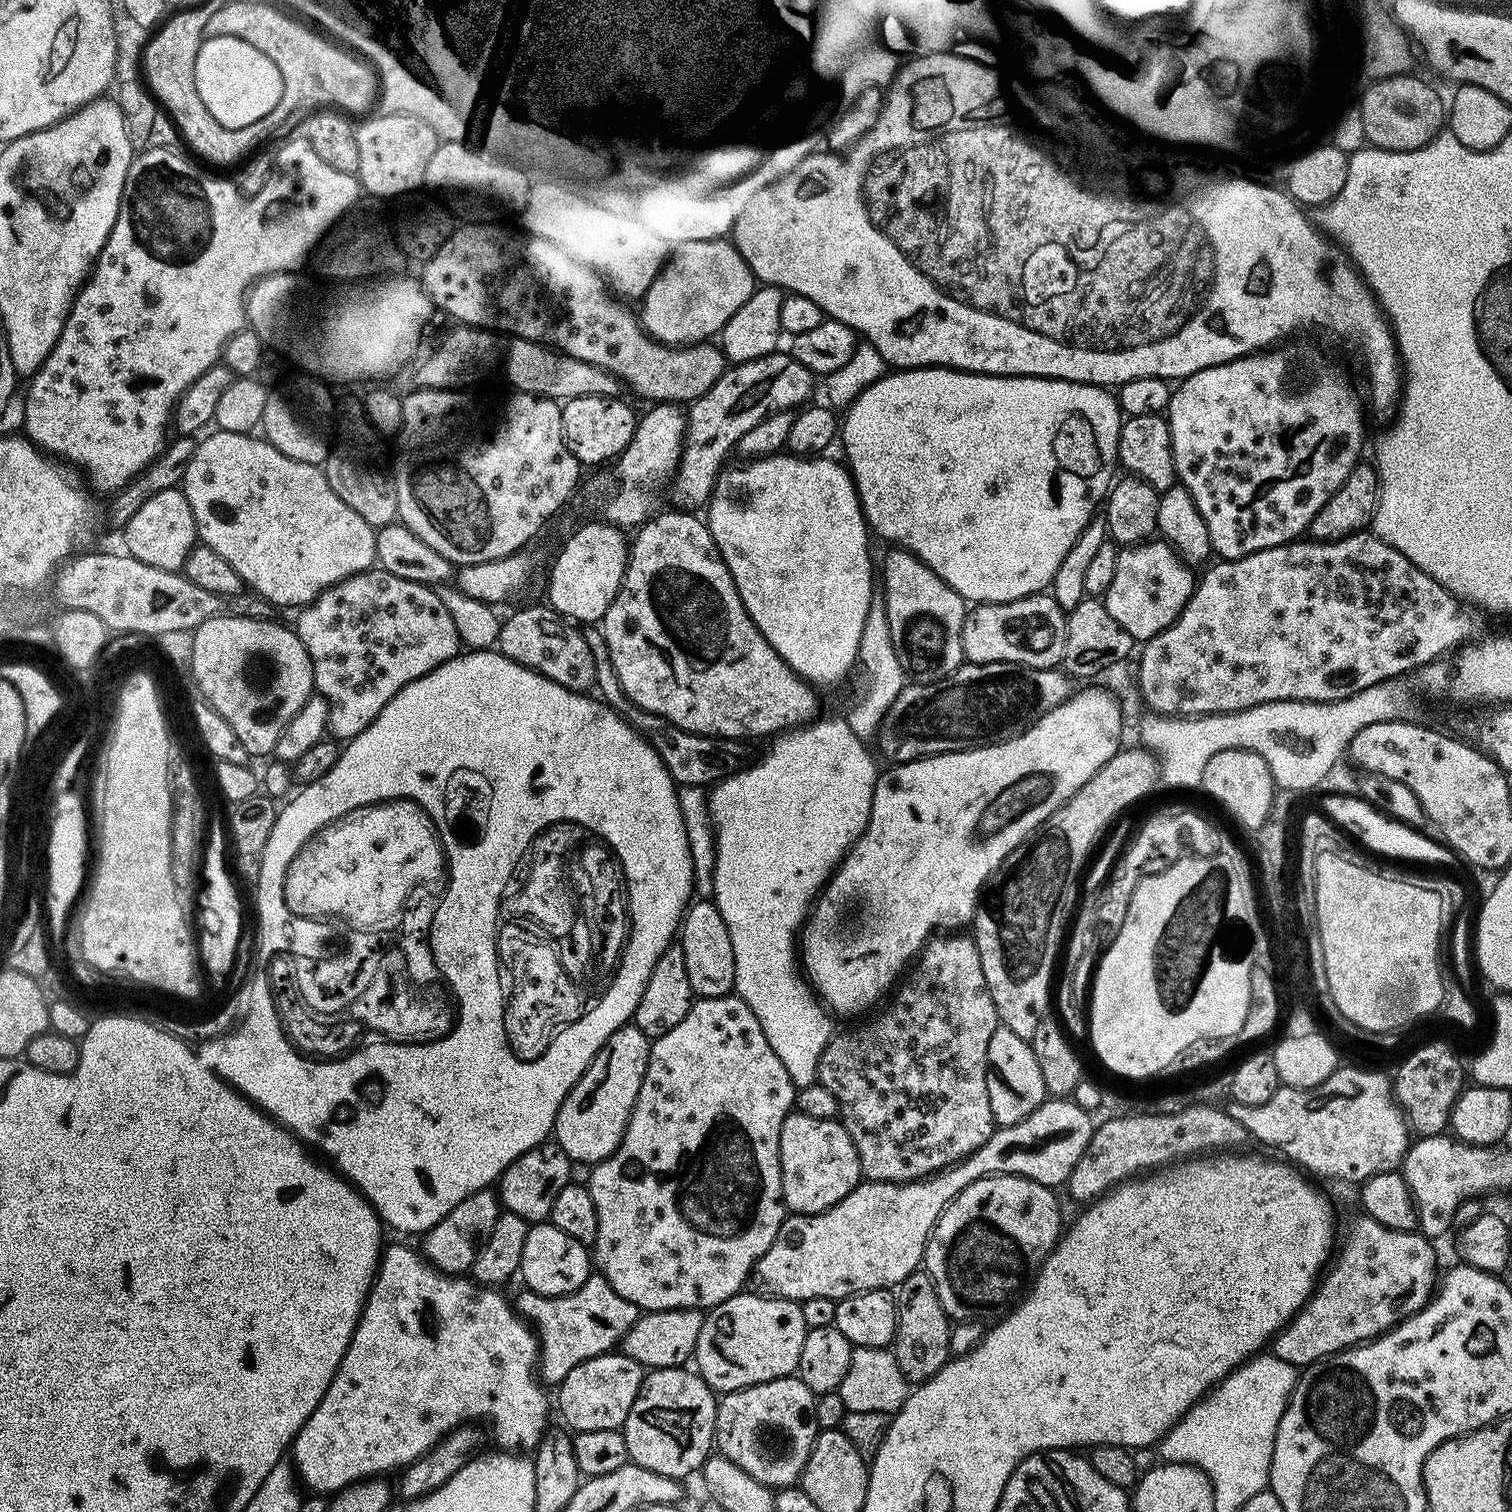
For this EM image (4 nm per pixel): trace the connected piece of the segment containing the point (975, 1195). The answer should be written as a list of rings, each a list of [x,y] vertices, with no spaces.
[[[983,1176],[963,1188],[941,1210],[924,1247],[922,1268],[934,1282],[949,1321],[992,1322],[1003,1317],[1009,1305],[1023,1297],[1062,1235],[1059,1204],[1053,1189],[1025,1176]]]

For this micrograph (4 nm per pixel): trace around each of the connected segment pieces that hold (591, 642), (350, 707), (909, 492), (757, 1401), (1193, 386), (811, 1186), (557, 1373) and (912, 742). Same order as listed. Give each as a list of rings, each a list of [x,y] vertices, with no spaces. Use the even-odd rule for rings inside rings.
[[[590,626],[583,633],[590,652],[595,655],[595,687],[600,690],[599,697],[655,750],[658,758],[662,758],[666,770],[672,775],[677,785],[686,788],[704,788],[723,780],[724,777],[732,775],[733,772],[739,772],[741,768],[745,767],[746,759],[744,760],[743,748],[745,745],[743,743],[735,740],[717,742],[706,736],[695,736],[692,732],[674,726],[666,718],[662,718],[650,710],[642,710],[642,706],[638,706],[631,700],[622,690],[621,683],[618,682],[613,663],[610,662],[609,650],[605,646],[603,631]]]
[[[373,566],[358,576],[351,576],[349,580],[344,580],[340,584],[333,584],[311,604],[303,605],[295,613],[295,616],[294,631],[312,663],[312,682],[315,691],[328,704],[328,732],[331,735],[336,735],[340,742],[347,742],[358,734],[362,734],[362,730],[366,730],[366,726],[370,726],[370,722],[374,722],[374,718],[378,718],[378,714],[386,706],[386,702],[390,702],[390,698],[394,698],[394,694],[398,694],[398,690],[410,686],[410,682],[414,682],[418,678],[430,674],[435,668],[445,664],[447,660],[452,660],[462,648],[458,630],[455,629],[450,611],[446,610],[446,606],[442,604],[442,598],[438,598],[432,586],[395,577],[394,574],[384,572],[379,566]]]
[[[948,368],[896,370],[891,374],[885,374],[878,383],[863,392],[853,404],[848,405],[843,413],[842,423],[838,428],[839,443],[841,445],[844,443],[845,458],[843,457],[843,459],[852,473],[852,481],[856,484],[856,493],[860,495],[860,507],[864,510],[864,519],[868,521],[869,529],[875,535],[877,532],[882,539],[889,540],[889,545],[912,552],[934,574],[938,574],[938,578],[944,580],[958,595],[964,597],[965,601],[982,604],[1001,604],[1011,600],[1020,600],[1023,596],[1035,596],[1043,593],[1051,585],[1058,566],[1062,566],[1062,558],[1066,558],[1066,554],[1070,550],[1070,546],[1074,546],[1078,534],[1082,534],[1084,527],[1094,519],[1095,512],[1092,511],[1095,510],[1096,503],[1099,502],[1100,504],[1109,495],[1118,476],[1118,438],[1120,437],[1122,413],[1119,399],[1113,393],[1111,396],[1108,392],[1111,391],[1099,384],[1071,384],[1069,380],[1047,380],[1041,376],[982,376],[973,372],[958,372],[955,369]]]
[[[796,1374],[739,1388],[737,1392],[723,1393],[716,1406],[715,1451],[734,1462],[734,1466],[746,1470],[750,1478],[762,1482],[767,1488],[779,1490],[793,1487],[804,1473],[816,1435],[822,1431],[816,1421],[817,1399],[817,1393],[812,1392],[810,1386],[806,1386],[806,1382],[802,1382]]]
[[[1292,344],[1289,348],[1276,346],[1271,350],[1261,350],[1250,356],[1239,356],[1228,364],[1219,364],[1193,376],[1186,376],[1175,385],[1172,397],[1168,400],[1166,419],[1170,438],[1172,439],[1172,457],[1174,470],[1179,487],[1188,492],[1198,514],[1205,520],[1209,530],[1211,551],[1221,561],[1237,560],[1258,550],[1273,548],[1279,544],[1287,544],[1303,537],[1308,530],[1308,524],[1326,506],[1330,494],[1334,494],[1346,482],[1346,478],[1356,465],[1361,463],[1360,451],[1364,448],[1364,408],[1360,405],[1360,396],[1356,388],[1340,372],[1328,372],[1324,360],[1312,348],[1306,345]]]
[[[791,1111],[782,1122],[780,1173],[784,1207],[789,1213],[813,1216],[842,1202],[862,1182],[858,1150],[839,1119],[810,1118]]]
[[[599,1274],[589,1275],[588,1281],[579,1290],[567,1292],[565,1296],[539,1296],[537,1292],[521,1290],[516,1300],[514,1296],[514,1307],[525,1320],[534,1325],[538,1341],[538,1376],[548,1386],[559,1386],[566,1374],[574,1370],[574,1366],[613,1351],[642,1315],[641,1309],[636,1308],[634,1302],[626,1302],[622,1294],[614,1294],[610,1282],[606,1282],[606,1278]]]
[[[964,662],[956,671],[942,680],[935,683],[908,682],[898,694],[889,710],[884,715],[878,731],[878,741],[880,740],[880,752],[886,759],[892,760],[896,764],[909,764],[912,760],[922,760],[925,756],[937,756],[947,752],[965,752],[968,748],[984,748],[987,744],[1000,744],[1003,740],[1008,740],[1012,736],[1017,736],[1020,732],[1025,732],[1034,722],[1038,722],[1050,710],[1057,708],[1062,702],[1066,702],[1069,696],[1073,695],[1074,688],[1071,688],[1069,677],[1063,671],[1056,668],[1024,668],[1020,664],[974,664]]]

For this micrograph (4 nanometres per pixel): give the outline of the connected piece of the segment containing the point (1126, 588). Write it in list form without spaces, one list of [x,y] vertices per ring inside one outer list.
[[[1152,538],[1145,543],[1121,547],[1118,551],[1118,567],[1114,569],[1114,582],[1110,582],[1110,590],[1106,590],[1106,594],[1102,598],[1104,605],[1106,606],[1106,610],[1110,610],[1110,615],[1118,621],[1118,626],[1122,626],[1122,630],[1126,630],[1130,635],[1132,635],[1133,641],[1143,642],[1150,638],[1154,638],[1154,634],[1158,634],[1162,630],[1166,630],[1174,621],[1176,621],[1178,614],[1186,606],[1186,602],[1192,597],[1192,591],[1196,589],[1198,576],[1197,573],[1194,574],[1191,570],[1193,569],[1180,558],[1172,545],[1160,538]]]

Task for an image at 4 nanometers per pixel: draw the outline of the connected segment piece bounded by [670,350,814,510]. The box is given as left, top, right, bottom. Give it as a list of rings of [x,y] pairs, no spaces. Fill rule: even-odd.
[[[777,350],[770,356],[729,367],[705,396],[691,401],[686,412],[684,449],[670,485],[670,494],[672,492],[672,500],[676,503],[673,505],[677,509],[700,510],[707,505],[712,498],[712,489],[716,487],[716,478],[725,467],[724,459],[731,448],[733,451],[739,445],[742,434],[754,430],[754,426],[776,413],[811,401],[808,399],[812,396],[814,383],[812,372],[791,355],[784,353],[783,356],[782,353]]]

